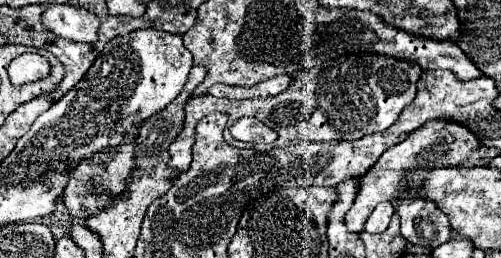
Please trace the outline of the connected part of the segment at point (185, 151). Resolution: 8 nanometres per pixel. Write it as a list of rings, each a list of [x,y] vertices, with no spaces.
[[[350,54],[340,56],[336,60],[328,60],[322,66],[314,66],[294,74],[288,90],[270,98],[252,98],[252,100],[226,100],[214,98],[210,94],[190,98],[186,104],[186,120],[184,130],[170,144],[168,166],[186,172],[192,162],[192,140],[196,124],[214,110],[226,112],[230,120],[238,120],[242,116],[254,116],[274,132],[278,132],[278,140],[274,146],[282,146],[288,142],[304,142],[304,140],[358,140],[372,132],[382,132],[390,128],[398,114],[414,100],[416,82],[422,70],[416,66],[408,66],[408,62],[396,62],[394,58],[380,58],[378,54]]]

